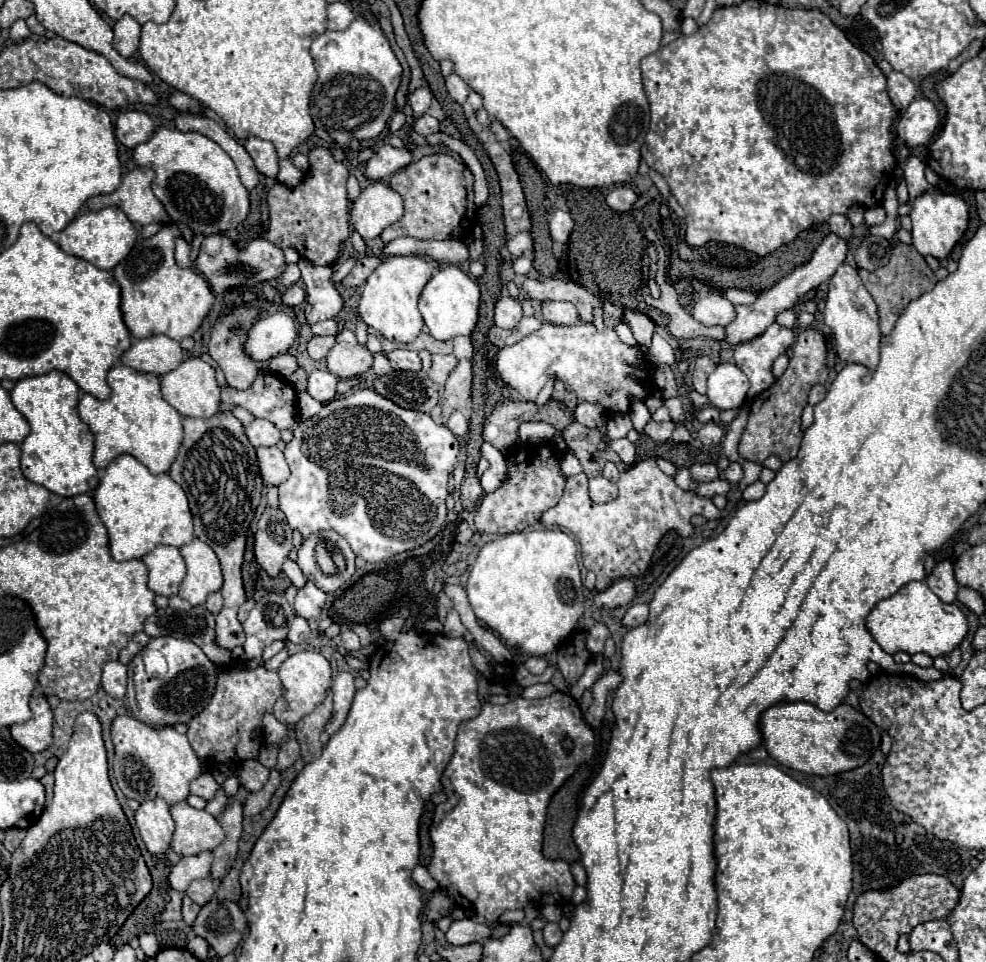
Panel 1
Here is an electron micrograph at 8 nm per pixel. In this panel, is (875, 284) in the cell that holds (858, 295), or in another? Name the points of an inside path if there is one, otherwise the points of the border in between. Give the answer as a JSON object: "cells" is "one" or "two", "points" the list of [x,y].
{"cells":"two","points":[[859,269],[860,278],[866,290],[872,295],[874,302],[877,304],[879,327],[883,336]]}

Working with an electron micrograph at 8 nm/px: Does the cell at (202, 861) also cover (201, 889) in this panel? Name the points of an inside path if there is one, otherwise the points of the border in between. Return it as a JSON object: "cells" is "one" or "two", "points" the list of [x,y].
{"cells":"two","points":[[185,893],[188,889],[188,886],[194,880],[211,877]]}

